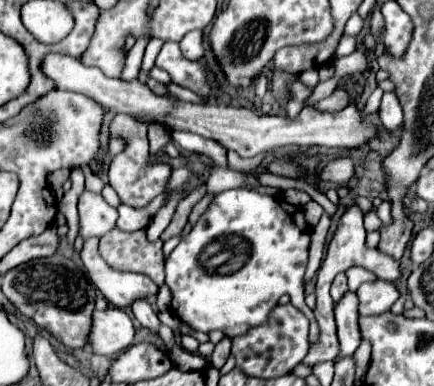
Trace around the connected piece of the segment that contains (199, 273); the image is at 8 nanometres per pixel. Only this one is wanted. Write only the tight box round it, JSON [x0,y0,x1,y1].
[164,189,318,341]

